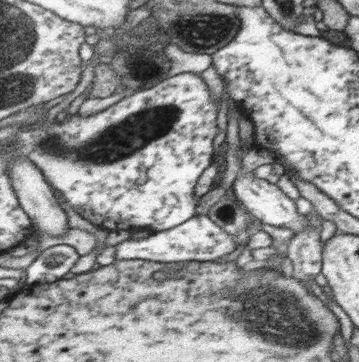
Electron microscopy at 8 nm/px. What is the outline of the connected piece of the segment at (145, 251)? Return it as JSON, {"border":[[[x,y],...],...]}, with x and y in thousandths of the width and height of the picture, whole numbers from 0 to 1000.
{"border":[[[540,597],[529,610],[474,635],[435,641],[384,657],[351,663],[320,680],[326,718],[412,718],[435,727],[490,729],[513,724],[591,724],[621,707],[635,707],[657,691],[652,652],[604,624],[579,597]]]}

